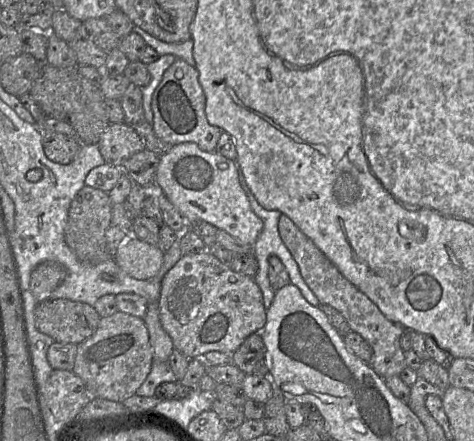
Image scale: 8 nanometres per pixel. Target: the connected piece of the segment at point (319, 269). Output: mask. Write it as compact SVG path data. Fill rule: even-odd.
M285 214L278 223L280 237L298 264L301 276L320 304L330 305L346 319L351 331L358 333L371 347L371 367L382 378L400 375L406 367L400 337L405 328L390 321L377 305L362 291L347 280L337 267L316 247L316 245Z

